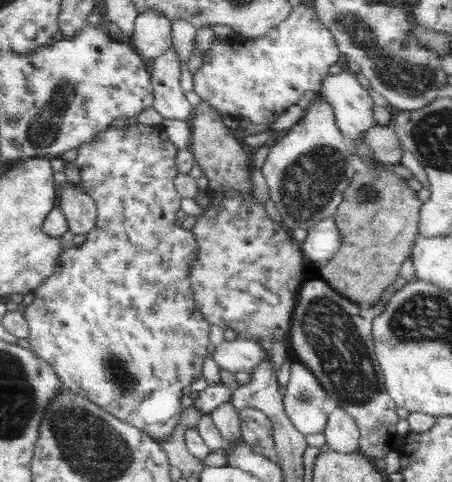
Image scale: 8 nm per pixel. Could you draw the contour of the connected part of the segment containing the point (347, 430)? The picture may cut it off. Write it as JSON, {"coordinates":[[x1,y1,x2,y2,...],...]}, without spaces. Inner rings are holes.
{"coordinates":[[338,406,327,414,326,424,321,433,324,435,325,444,332,451,349,453,358,448,359,430,353,418]]}

